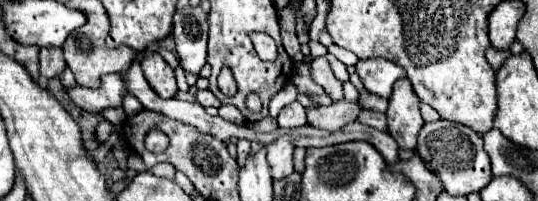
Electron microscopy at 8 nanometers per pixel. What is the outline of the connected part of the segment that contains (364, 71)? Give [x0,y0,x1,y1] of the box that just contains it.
[355,58,405,98]

